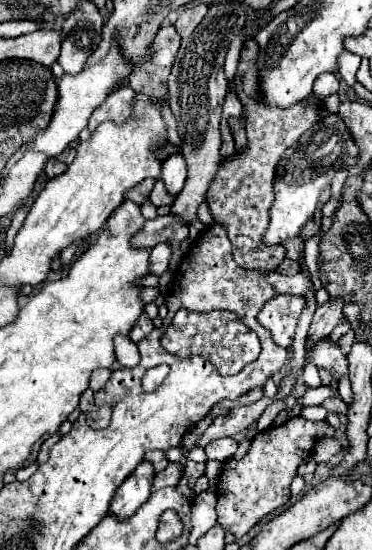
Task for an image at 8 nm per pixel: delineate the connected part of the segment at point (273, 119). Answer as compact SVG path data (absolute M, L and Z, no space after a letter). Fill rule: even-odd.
M249 39L241 49L239 67L237 67L237 95L243 103L245 111L245 129L247 129L247 147L233 161L223 161L211 189L207 191L209 213L213 223L225 227L227 237L233 247L233 259L243 269L267 269L275 271L279 263L285 259L285 249L281 245L267 247L263 245L263 233L267 231L267 209L271 207L273 197L273 177L275 177L275 161L283 157L285 149L291 147L307 129L317 123L319 105L309 107L307 101L293 105L291 109L271 109L269 105L261 105L259 87L257 87L257 53L259 45Z

